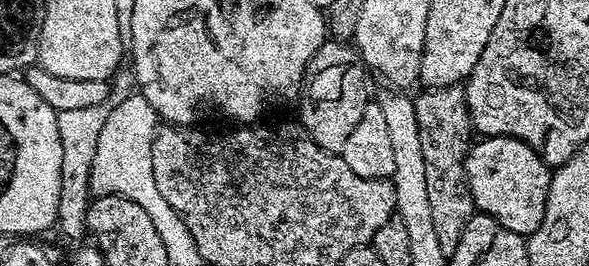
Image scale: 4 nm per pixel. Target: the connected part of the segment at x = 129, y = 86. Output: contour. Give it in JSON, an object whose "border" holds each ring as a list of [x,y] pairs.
{"border":[[[121,66],[113,74],[113,81],[109,98],[98,106],[89,106],[88,109],[67,110],[57,114],[58,133],[61,135],[62,148],[62,180],[61,194],[58,198],[57,228],[67,237],[75,240],[83,238],[86,231],[87,208],[91,201],[90,181],[92,160],[96,153],[97,139],[105,124],[105,119],[121,102],[136,93],[138,84],[134,67]]]}

